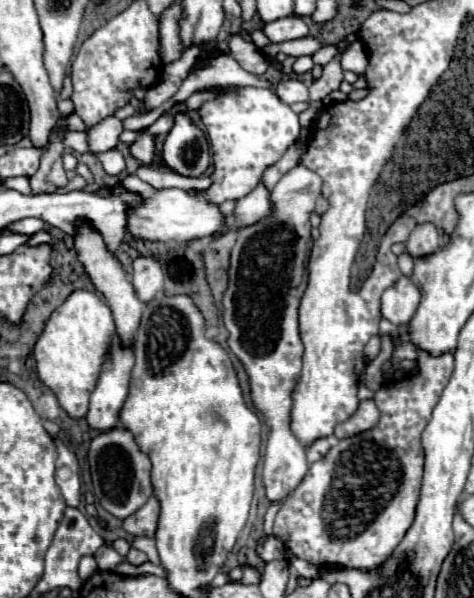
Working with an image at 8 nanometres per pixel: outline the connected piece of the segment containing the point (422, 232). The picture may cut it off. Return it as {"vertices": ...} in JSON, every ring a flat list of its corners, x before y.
{"vertices":[[430,223,426,225,418,225,410,239,406,241,406,247,408,247,408,255,412,259,420,259,422,255,432,255,434,251,440,249,440,235,438,235,438,229]]}

